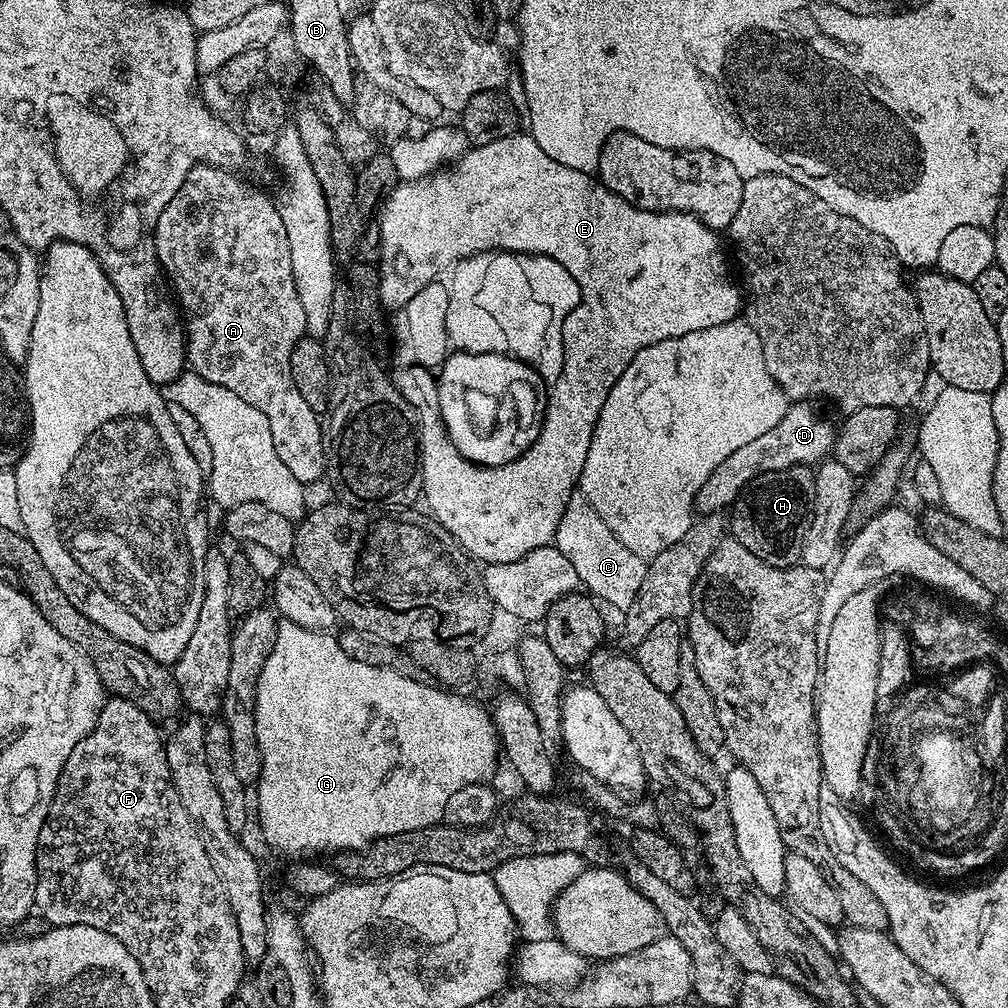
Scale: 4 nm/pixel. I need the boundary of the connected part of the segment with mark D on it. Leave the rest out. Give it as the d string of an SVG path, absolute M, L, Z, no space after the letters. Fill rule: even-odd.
M808 402L793 403L774 430L766 430L766 434L754 438L754 442L746 442L746 446L734 450L734 454L706 478L706 486L696 495L696 508L704 514L722 512L727 504L735 502L739 492L741 495L762 474L786 470L795 464L819 465L833 451L838 428L816 408L819 407Z

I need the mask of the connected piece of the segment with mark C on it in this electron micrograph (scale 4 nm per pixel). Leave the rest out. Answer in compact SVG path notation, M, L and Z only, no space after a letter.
M573 494L562 518L558 522L554 546L574 566L581 585L597 601L605 600L620 610L626 610L634 602L638 588L646 575L648 565L638 554L630 554L622 546L617 529L591 508L589 497Z

